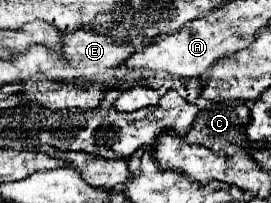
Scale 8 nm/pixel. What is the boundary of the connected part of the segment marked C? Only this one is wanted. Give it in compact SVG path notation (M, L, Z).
M246 101L208 103L202 111L198 111L198 117L196 117L190 133L186 133L182 137L182 141L204 145L214 153L226 153L226 157L232 157L236 153L248 151L248 147L250 147L250 139L246 137L248 123L250 123L250 107Z

